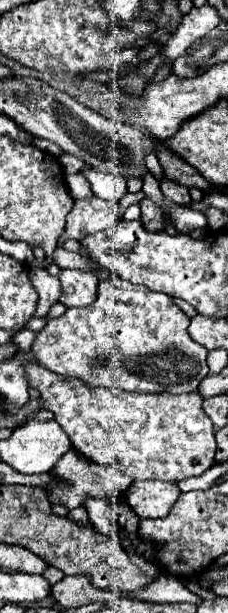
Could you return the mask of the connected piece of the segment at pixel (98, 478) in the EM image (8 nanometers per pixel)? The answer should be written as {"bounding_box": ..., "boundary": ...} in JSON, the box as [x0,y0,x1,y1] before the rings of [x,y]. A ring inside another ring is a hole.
{"bounding_box":[43,450,133,510],"boundary":[[[69,450],[61,456],[61,460],[57,460],[57,464],[51,470],[53,482],[49,482],[47,486],[43,486],[43,490],[49,496],[51,504],[61,504],[67,510],[79,508],[85,504],[87,498],[111,498],[117,494],[123,494],[131,484],[133,478],[125,476],[115,464],[107,464],[107,466],[97,466],[97,462],[81,456],[77,450]]]}

